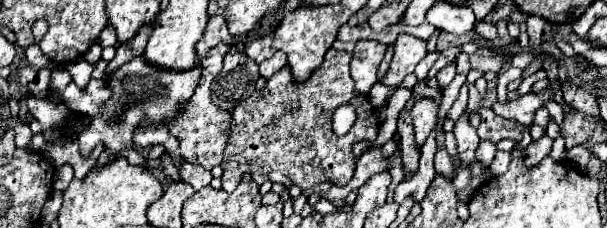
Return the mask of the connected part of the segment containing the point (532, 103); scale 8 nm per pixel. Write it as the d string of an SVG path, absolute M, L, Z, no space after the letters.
M560 81L556 85L550 85L546 87L542 93L528 93L528 95L522 95L514 101L506 101L506 103L500 103L500 101L494 101L492 103L492 111L504 119L516 119L518 123L522 125L532 125L534 123L534 113L538 107L542 107L544 101L550 99L550 93L556 91L560 87Z

